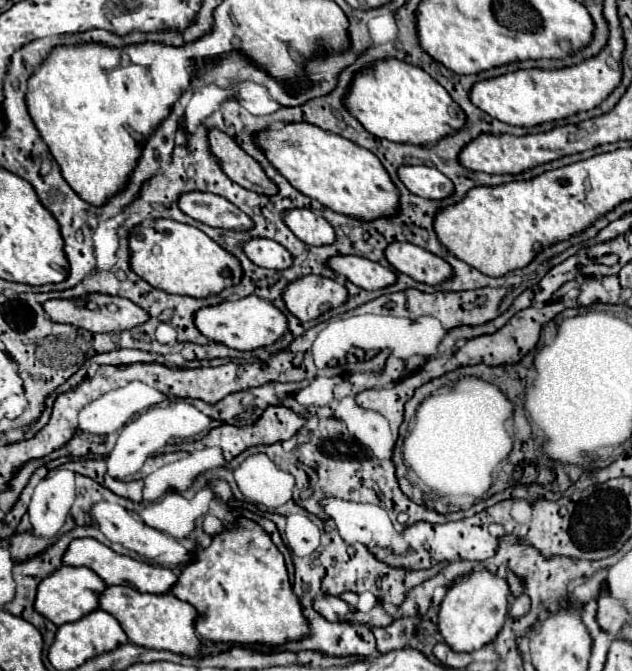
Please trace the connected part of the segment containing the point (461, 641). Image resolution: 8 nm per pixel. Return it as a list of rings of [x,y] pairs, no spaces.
[[[488,570],[472,572],[468,578],[454,584],[448,590],[438,612],[438,630],[444,642],[454,652],[468,652],[468,654],[492,642],[506,620],[508,598],[510,598],[510,590],[506,580],[498,578]]]

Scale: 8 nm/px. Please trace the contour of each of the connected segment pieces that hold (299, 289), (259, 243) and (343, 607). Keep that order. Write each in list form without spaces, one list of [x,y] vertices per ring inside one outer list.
[[[314,274],[288,284],[284,292],[284,302],[298,320],[316,320],[320,314],[342,306],[346,300],[348,290],[344,284]]]
[[[254,238],[246,242],[242,248],[256,266],[270,268],[270,270],[286,270],[292,266],[292,254],[274,240]]]
[[[324,596],[314,602],[314,608],[328,622],[346,622],[352,612],[352,608],[344,600],[340,600],[338,596]]]

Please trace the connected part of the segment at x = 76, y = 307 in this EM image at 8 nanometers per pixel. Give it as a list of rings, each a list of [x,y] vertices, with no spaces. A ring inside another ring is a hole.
[[[90,294],[86,300],[86,306],[80,306],[78,302],[72,300],[48,300],[44,304],[46,314],[60,324],[72,324],[78,328],[84,328],[88,332],[122,332],[122,330],[132,330],[138,324],[144,324],[150,316],[144,312],[140,306],[134,302],[120,298],[120,296],[108,296],[108,294]]]

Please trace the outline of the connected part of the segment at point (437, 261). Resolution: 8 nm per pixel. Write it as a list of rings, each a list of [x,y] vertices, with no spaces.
[[[408,242],[390,244],[386,248],[386,258],[394,270],[422,284],[436,286],[452,276],[452,266],[446,260]]]

